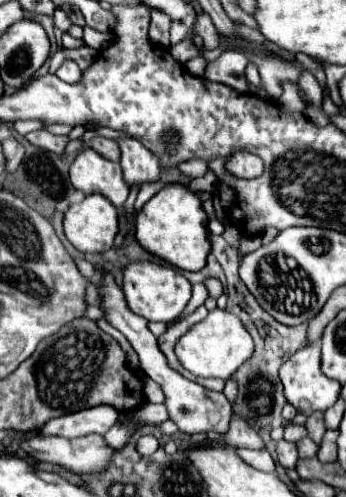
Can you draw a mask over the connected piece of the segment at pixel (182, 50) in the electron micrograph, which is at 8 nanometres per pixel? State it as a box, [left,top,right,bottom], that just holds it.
[168,39,200,65]

